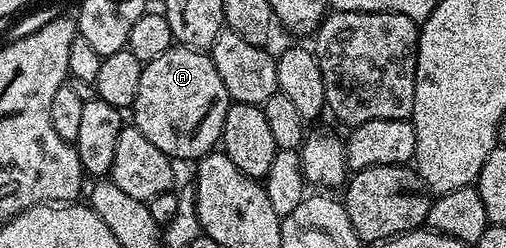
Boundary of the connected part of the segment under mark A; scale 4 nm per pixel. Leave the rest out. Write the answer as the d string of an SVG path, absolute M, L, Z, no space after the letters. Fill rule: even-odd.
M174 45L163 57L155 57L155 61L142 66L139 89L131 108L131 123L170 160L196 161L221 143L230 102L210 56L192 47Z

